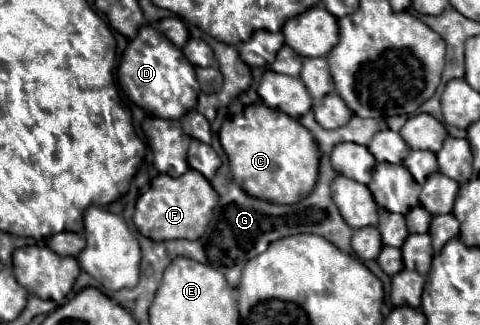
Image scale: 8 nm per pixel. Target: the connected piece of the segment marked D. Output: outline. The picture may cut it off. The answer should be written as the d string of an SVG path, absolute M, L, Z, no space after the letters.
M149 25L141 27L137 37L129 41L117 69L117 79L125 95L135 105L141 105L145 111L161 119L179 119L197 105L199 83L193 65L187 63L179 47Z

